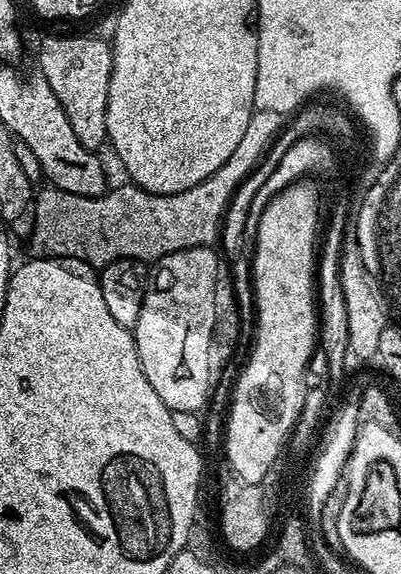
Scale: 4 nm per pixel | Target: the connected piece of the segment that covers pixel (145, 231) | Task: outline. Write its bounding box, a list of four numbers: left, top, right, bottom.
[111,110,286,264]

